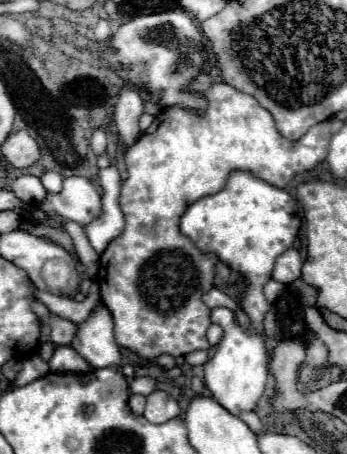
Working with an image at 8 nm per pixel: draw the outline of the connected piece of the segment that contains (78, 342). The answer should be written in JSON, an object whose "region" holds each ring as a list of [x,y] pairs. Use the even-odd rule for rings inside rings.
{"region":[[[98,307],[90,317],[78,325],[78,333],[72,341],[72,347],[80,357],[84,357],[94,369],[120,365],[122,355],[114,339],[112,315],[106,307]]]}

